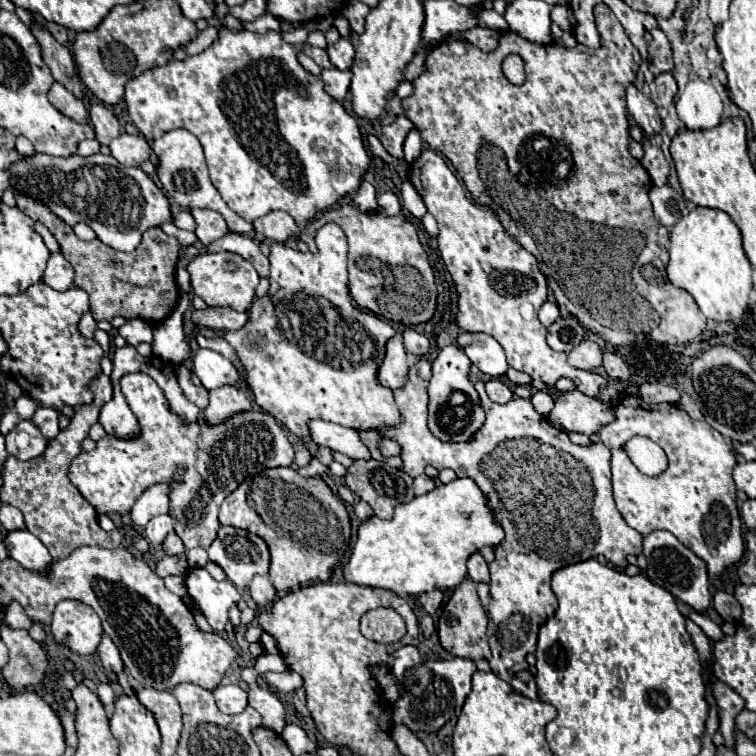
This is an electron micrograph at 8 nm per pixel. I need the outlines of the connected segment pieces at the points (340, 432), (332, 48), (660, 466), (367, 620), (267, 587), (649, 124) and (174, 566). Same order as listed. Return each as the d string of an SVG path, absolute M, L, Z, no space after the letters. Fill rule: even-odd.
M310 420L308 428L310 428L310 438L318 446L338 450L338 452L350 456L352 460L360 460L360 458L368 460L370 458L368 448L360 440L358 432L352 428L344 428L340 424L326 422L326 420Z
M340 38L336 44L328 46L328 56L338 70L348 70L354 62L354 46L346 38Z
M634 436L624 448L634 465L648 476L658 476L668 466L664 450L650 438Z
M376 608L362 616L362 634L376 642L390 644L406 634L406 624L392 608Z
M256 576L250 584L250 596L254 598L254 602L260 606L260 608L266 608L270 606L274 600L276 600L276 590L274 586L270 584L268 576Z
M634 84L628 86L626 90L626 106L632 118L638 122L638 126L646 134L662 132L662 118L656 112L656 104L648 96L644 96L640 90L636 90Z
M164 556L156 564L156 574L158 576L170 576L170 574L180 574L180 556Z

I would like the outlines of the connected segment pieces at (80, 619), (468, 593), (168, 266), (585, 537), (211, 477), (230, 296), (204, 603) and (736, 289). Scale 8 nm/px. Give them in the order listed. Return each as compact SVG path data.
M64 600L56 606L54 610L54 616L52 616L52 626L50 626L52 634L54 634L54 640L56 642L62 642L66 644L72 652L76 654L82 654L82 656L90 656L96 652L96 646L100 642L103 629L98 614L88 608L84 602L78 602L78 600Z
M466 578L452 594L448 604L444 606L444 612L438 620L438 638L444 650L448 650L452 656L468 658L468 660L480 660L486 658L484 646L486 646L486 626L488 626L488 614L480 604L480 598L476 594L476 584Z
M16 192L14 198L24 214L52 230L52 234L62 246L62 256L76 270L74 286L86 290L90 296L90 312L96 320L112 320L114 316L126 316L142 318L148 322L160 322L174 310L178 300L178 286L174 274L176 262L180 258L180 246L176 238L170 238L160 228L156 228L144 234L144 242L134 252L118 252L100 242L98 238L94 238L92 242L82 242L60 216L56 216L46 204L38 202L36 198L26 196L22 192Z
M420 358L410 368L410 380L404 388L394 390L394 398L400 410L400 424L388 426L382 430L382 436L400 444L400 458L404 460L404 472L412 478L420 476L428 464L434 468L452 468L458 476L470 476L476 484L488 494L500 524L506 530L506 538L500 546L496 546L496 558L490 564L490 596L492 602L488 606L488 614L498 628L498 640L504 648L504 654L512 658L514 666L510 672L520 672L528 668L526 654L536 650L538 628L554 614L558 600L550 588L552 572L562 566L574 564L576 556L594 558L602 554L608 562L618 568L626 566L628 554L642 552L642 536L630 528L620 512L616 510L610 482L610 450L604 444L578 446L574 444L566 432L554 428L542 414L538 414L530 400L512 398L508 404L494 404L484 388L484 382L476 382L476 390L480 392L482 408L486 412L484 426L468 440L468 442L442 442L428 428L428 384L432 378L432 362L428 358Z
M140 372L126 374L120 382L122 392L138 416L138 422L142 426L142 434L134 440L118 440L114 436L104 436L98 440L96 448L90 452L80 452L74 462L70 464L70 480L72 484L80 490L80 494L96 508L98 514L128 514L130 508L134 506L136 498L150 486L168 478L178 478L182 474L182 482L176 484L172 498L170 498L170 516L176 524L176 534L184 542L184 546L196 548L208 548L212 540L216 538L216 532L220 528L218 522L218 510L222 500L244 480L250 478L266 468L276 468L276 466L290 466L294 458L294 448L290 444L290 436L282 430L282 426L264 412L248 412L248 414L236 414L236 418L230 418L224 422L224 426L204 426L204 422L188 424L184 426L170 410L166 404L166 398L158 384Z
M218 252L218 254L198 254L190 264L190 284L196 296L200 296L208 306L230 306L238 312L244 312L254 302L254 292L260 282L256 268L238 254Z
M190 568L186 574L186 588L216 632L224 630L232 604L242 600L240 592L230 580L214 580L206 568Z
M694 208L670 232L670 260L666 266L674 286L688 290L708 320L736 320L748 306L752 292L752 266L742 250L742 236L722 210Z

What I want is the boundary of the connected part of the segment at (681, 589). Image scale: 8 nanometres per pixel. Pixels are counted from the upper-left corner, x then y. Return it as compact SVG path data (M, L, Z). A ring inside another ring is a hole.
M654 530L648 536L644 536L644 556L648 560L646 576L654 584L666 586L664 590L668 590L674 598L682 600L684 604L688 604L692 610L696 610L700 614L708 610L708 606L712 602L712 594L708 590L706 566L696 554L692 554L692 550L688 550L684 544L680 544L674 534L670 534L668 530Z

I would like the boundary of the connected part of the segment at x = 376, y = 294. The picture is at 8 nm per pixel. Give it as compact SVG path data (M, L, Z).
M342 202L326 210L318 220L310 222L300 240L316 252L314 236L324 224L338 224L350 244L348 286L354 302L386 320L404 324L422 324L432 318L436 308L436 282L428 256L418 240L416 228L404 216L386 216L382 212L360 212L354 204Z

